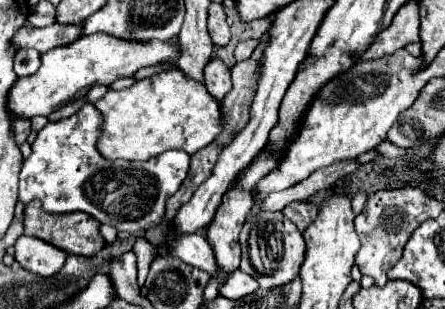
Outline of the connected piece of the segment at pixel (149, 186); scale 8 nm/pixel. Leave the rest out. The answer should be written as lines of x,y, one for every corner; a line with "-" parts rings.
85,103
75,115
57,123
47,123
31,145
31,157
23,161
19,173
19,201
29,203
39,199
49,213
83,211
99,223
115,227
119,233
135,233
145,229
145,239
151,245
167,245
167,251
181,261
217,275
217,261
207,239
191,233
177,237
171,223
161,223
165,215
165,201
179,189
187,171
189,155
185,151
165,151
149,161
109,161
103,159
95,147
101,133
103,117

